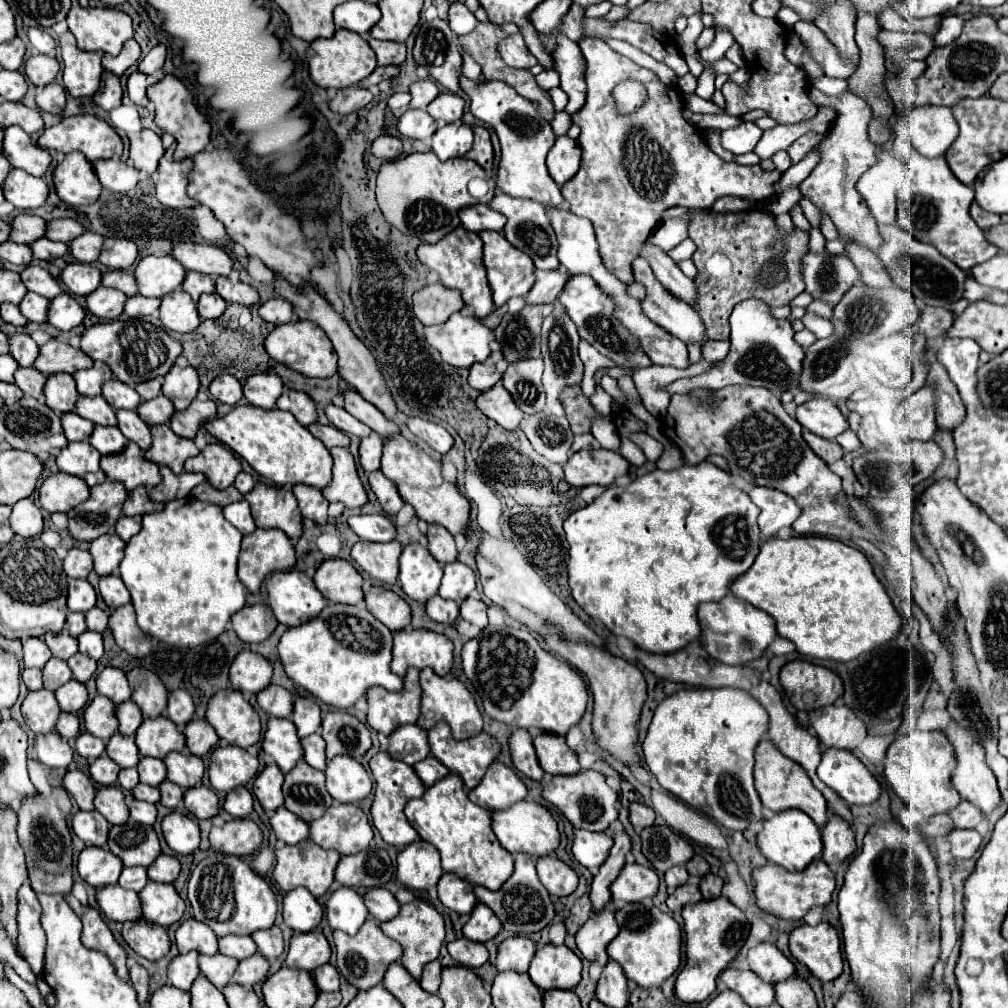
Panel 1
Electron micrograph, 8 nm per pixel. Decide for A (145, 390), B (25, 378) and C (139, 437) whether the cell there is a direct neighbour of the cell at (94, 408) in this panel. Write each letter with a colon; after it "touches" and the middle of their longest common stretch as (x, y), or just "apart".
A: apart
B: apart
C: touches (116, 418)

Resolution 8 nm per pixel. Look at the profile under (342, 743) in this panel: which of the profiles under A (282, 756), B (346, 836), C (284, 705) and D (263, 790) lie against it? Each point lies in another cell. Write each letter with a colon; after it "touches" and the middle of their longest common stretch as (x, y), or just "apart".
A: apart
B: apart
C: apart
D: apart

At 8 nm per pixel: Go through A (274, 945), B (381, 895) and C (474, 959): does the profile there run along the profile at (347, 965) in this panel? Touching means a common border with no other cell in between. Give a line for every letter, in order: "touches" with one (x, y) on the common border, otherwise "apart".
A: apart
B: touches (374, 918)
C: apart

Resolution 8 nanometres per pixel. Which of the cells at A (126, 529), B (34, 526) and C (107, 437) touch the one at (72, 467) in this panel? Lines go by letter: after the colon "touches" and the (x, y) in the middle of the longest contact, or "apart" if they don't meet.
A: apart
B: apart
C: touches (94, 448)

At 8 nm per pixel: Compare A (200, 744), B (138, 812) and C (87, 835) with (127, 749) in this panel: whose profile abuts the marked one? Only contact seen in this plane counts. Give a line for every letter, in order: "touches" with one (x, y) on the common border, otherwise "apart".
A: apart
B: apart
C: apart

